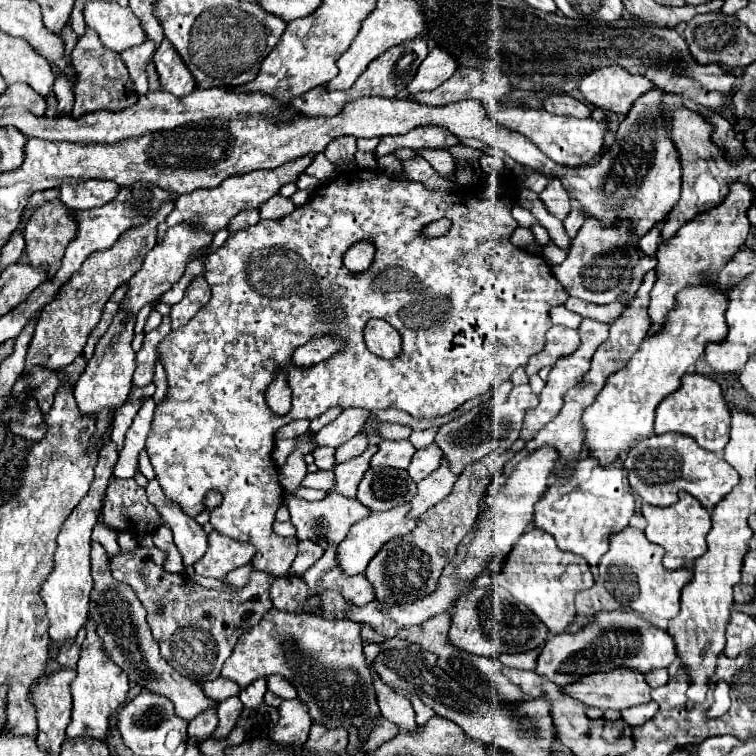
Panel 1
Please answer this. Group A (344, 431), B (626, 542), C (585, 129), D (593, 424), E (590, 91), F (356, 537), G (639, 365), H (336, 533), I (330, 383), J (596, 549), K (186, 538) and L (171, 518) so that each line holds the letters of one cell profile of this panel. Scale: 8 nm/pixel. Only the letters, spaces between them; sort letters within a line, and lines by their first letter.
A
B
C
D G
E
F
H
I
J
K L

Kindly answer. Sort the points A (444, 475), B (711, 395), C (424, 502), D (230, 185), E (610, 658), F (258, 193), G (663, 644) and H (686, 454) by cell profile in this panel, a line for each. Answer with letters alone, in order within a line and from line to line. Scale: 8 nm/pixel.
A C
B
D F
E G
H

